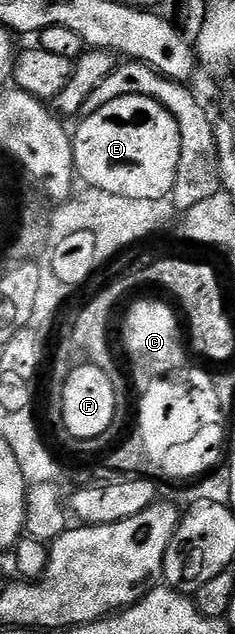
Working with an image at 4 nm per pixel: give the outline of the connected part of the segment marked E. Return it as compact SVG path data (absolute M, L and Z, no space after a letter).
M123 95L85 116L72 137L72 163L83 184L130 199L165 200L178 175L178 123L166 107L142 95Z

